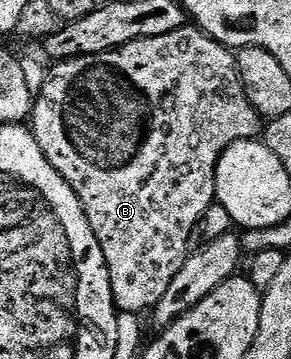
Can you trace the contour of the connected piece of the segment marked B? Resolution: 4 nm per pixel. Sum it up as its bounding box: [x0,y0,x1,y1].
[29,27,261,313]

